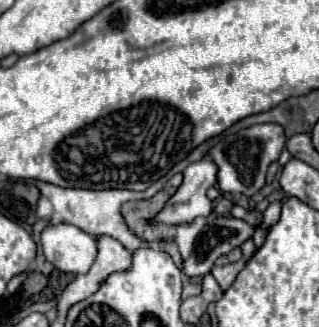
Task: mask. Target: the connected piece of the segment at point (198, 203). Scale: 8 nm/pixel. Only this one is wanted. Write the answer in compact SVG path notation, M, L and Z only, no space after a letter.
M203 158L193 162L183 172L183 182L177 192L165 202L161 212L149 224L191 224L195 218L207 218L213 210L213 202L207 198L207 190L217 182L217 166Z

